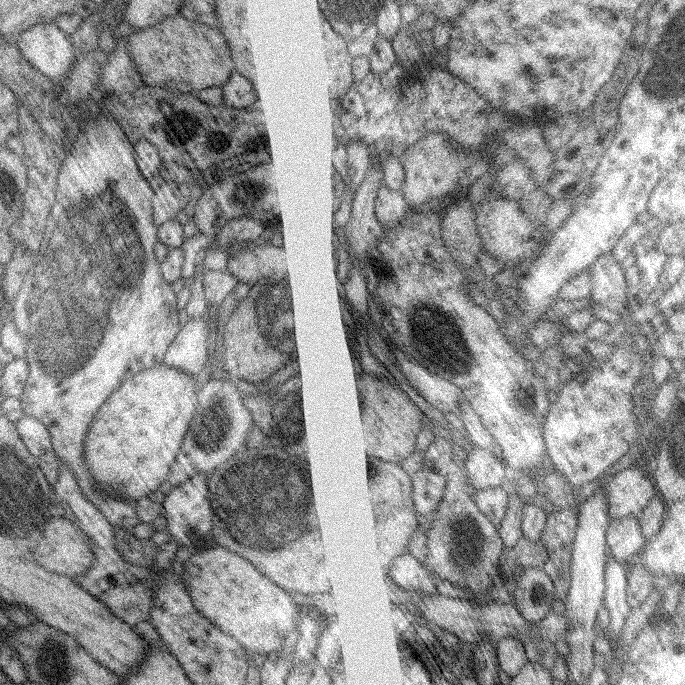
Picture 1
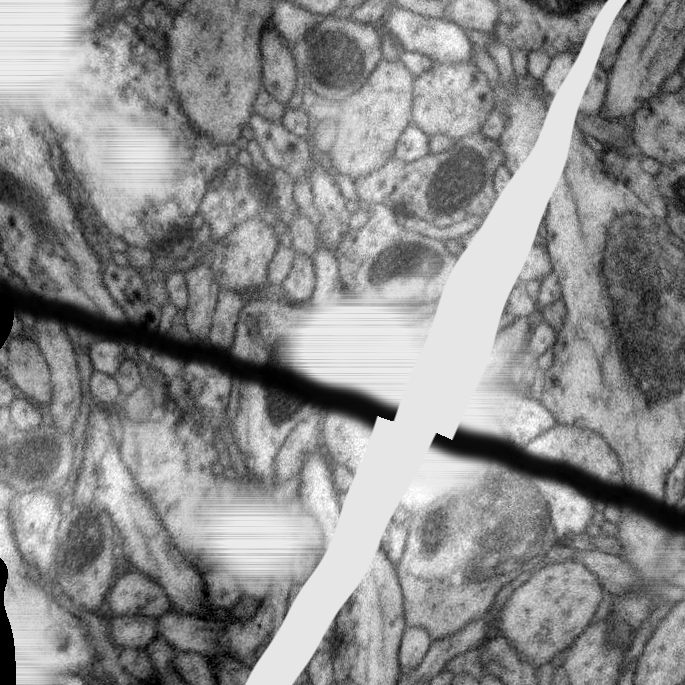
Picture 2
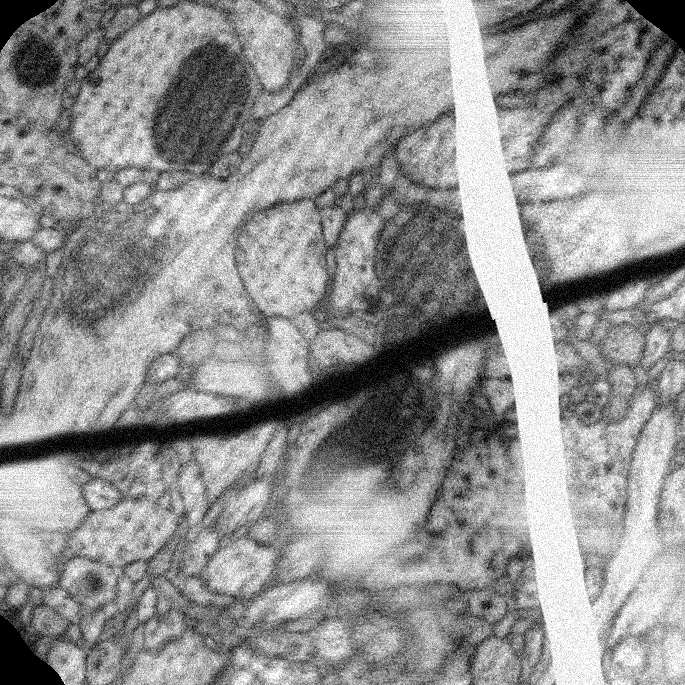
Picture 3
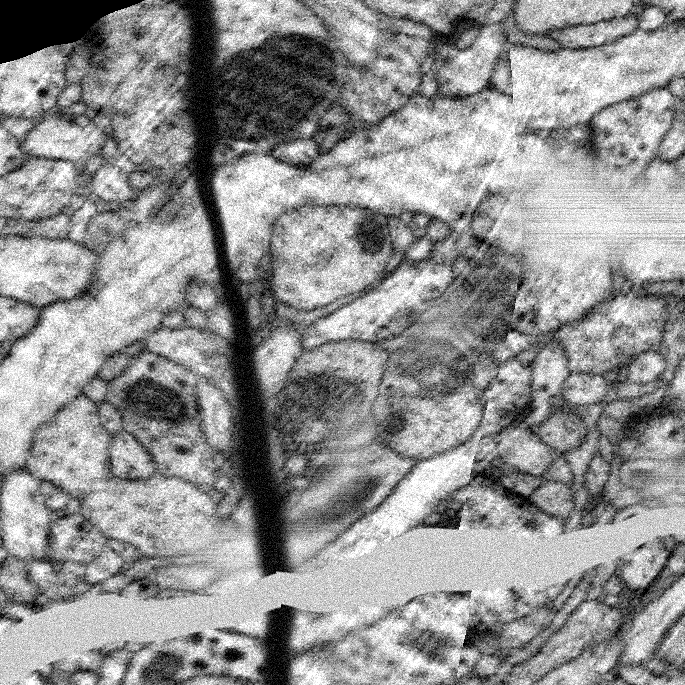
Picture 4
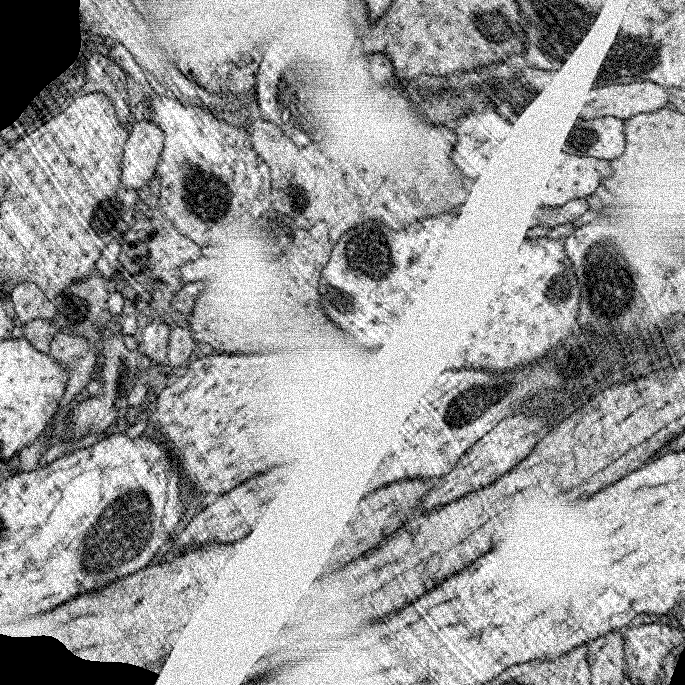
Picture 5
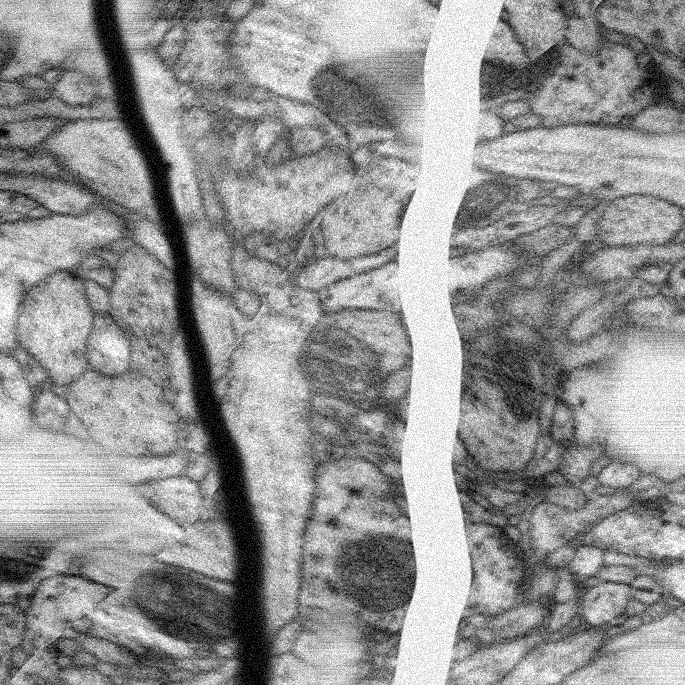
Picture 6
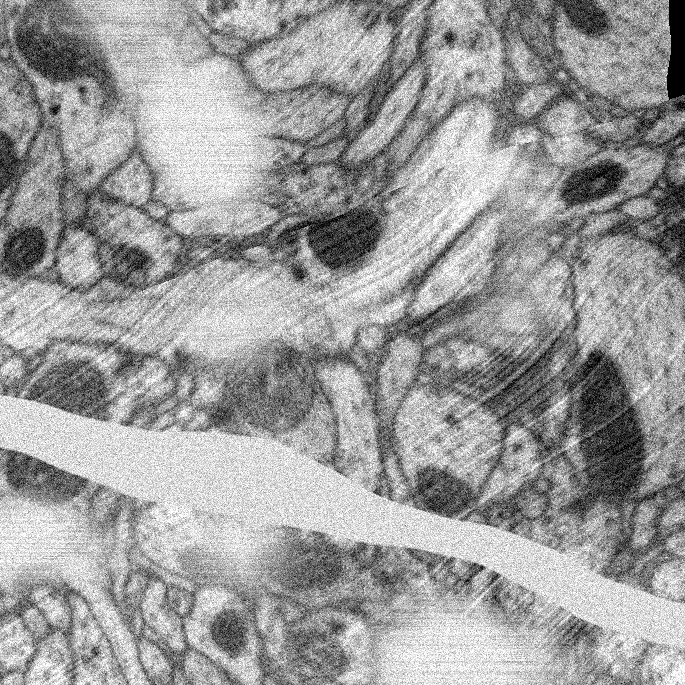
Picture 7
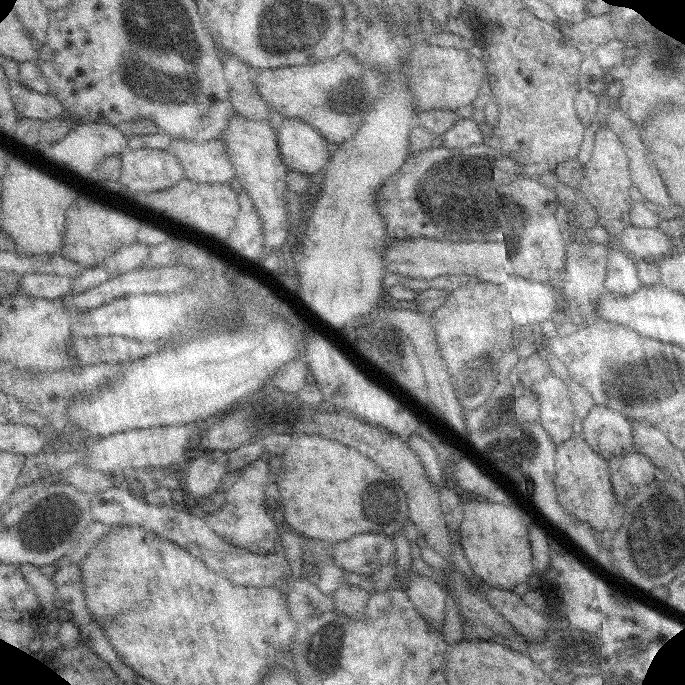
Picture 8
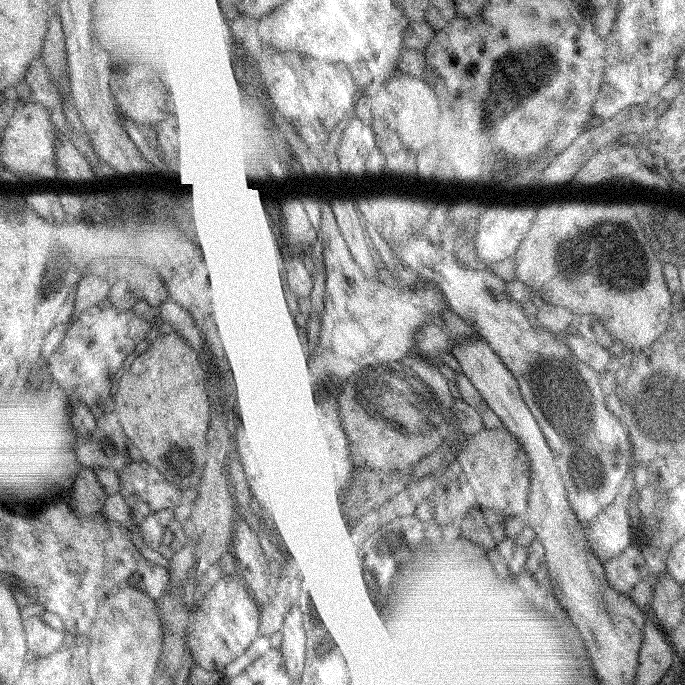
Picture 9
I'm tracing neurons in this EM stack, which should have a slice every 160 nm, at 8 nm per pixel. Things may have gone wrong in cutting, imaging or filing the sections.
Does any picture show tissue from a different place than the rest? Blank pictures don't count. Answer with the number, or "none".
5

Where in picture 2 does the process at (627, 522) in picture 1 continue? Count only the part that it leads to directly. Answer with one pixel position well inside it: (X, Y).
(261, 639)

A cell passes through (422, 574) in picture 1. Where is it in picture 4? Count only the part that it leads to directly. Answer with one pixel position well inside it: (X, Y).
(647, 258)

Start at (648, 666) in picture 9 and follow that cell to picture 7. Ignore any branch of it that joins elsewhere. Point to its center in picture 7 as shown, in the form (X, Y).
(15, 644)

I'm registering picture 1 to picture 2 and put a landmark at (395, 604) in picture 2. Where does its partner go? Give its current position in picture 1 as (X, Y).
(432, 537)

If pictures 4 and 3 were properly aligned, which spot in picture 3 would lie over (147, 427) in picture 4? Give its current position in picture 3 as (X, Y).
(104, 458)

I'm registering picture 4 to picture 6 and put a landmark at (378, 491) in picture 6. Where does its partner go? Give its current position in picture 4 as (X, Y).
(378, 518)

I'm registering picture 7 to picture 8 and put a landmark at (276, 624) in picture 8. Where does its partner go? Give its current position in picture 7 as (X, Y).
(606, 458)

